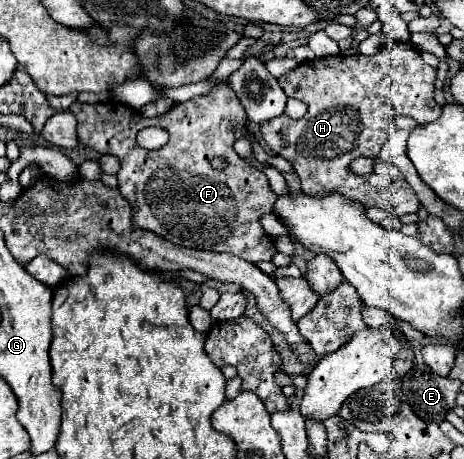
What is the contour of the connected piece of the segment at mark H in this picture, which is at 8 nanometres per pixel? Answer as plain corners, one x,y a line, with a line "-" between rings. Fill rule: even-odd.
411,42
385,44
373,56
325,56
299,64
295,70
279,78
281,88
289,98
307,104
307,112
299,120
277,116
259,124
267,146
289,160
301,178
301,188
307,194
341,192
349,200
363,202
365,208
381,208
393,216
403,216
419,210
419,198
405,182
395,164
379,160
379,150
393,128
393,116
405,114
419,124
433,122
441,114
441,106
433,100
437,68
423,62
421,52
-
367,156
375,160
373,172
355,176
349,172
349,162

